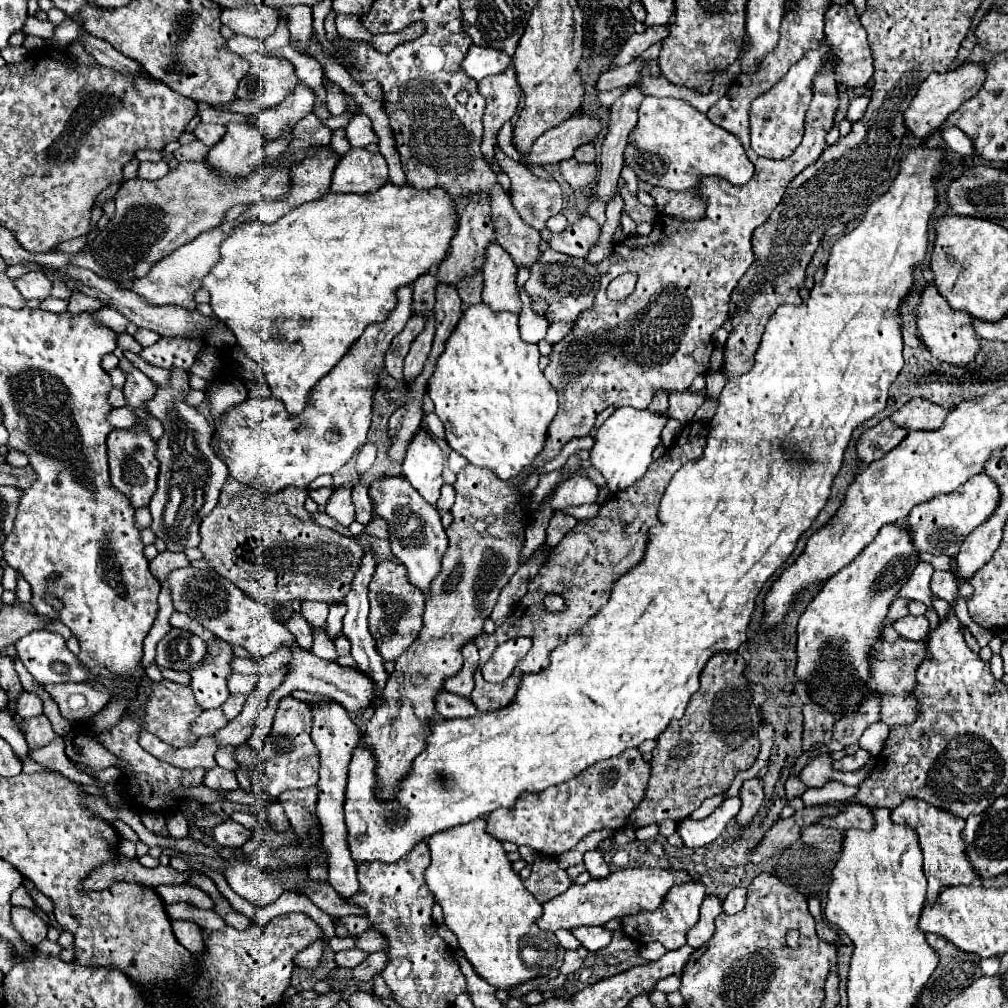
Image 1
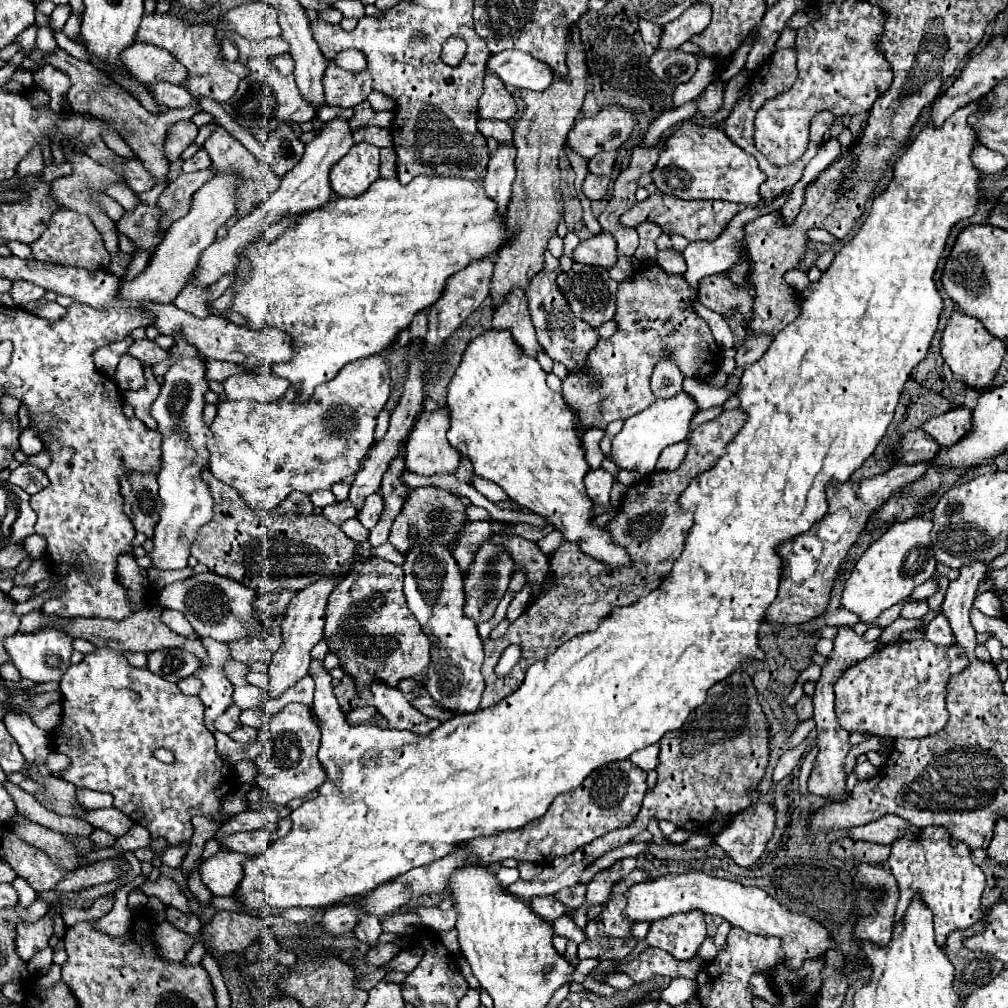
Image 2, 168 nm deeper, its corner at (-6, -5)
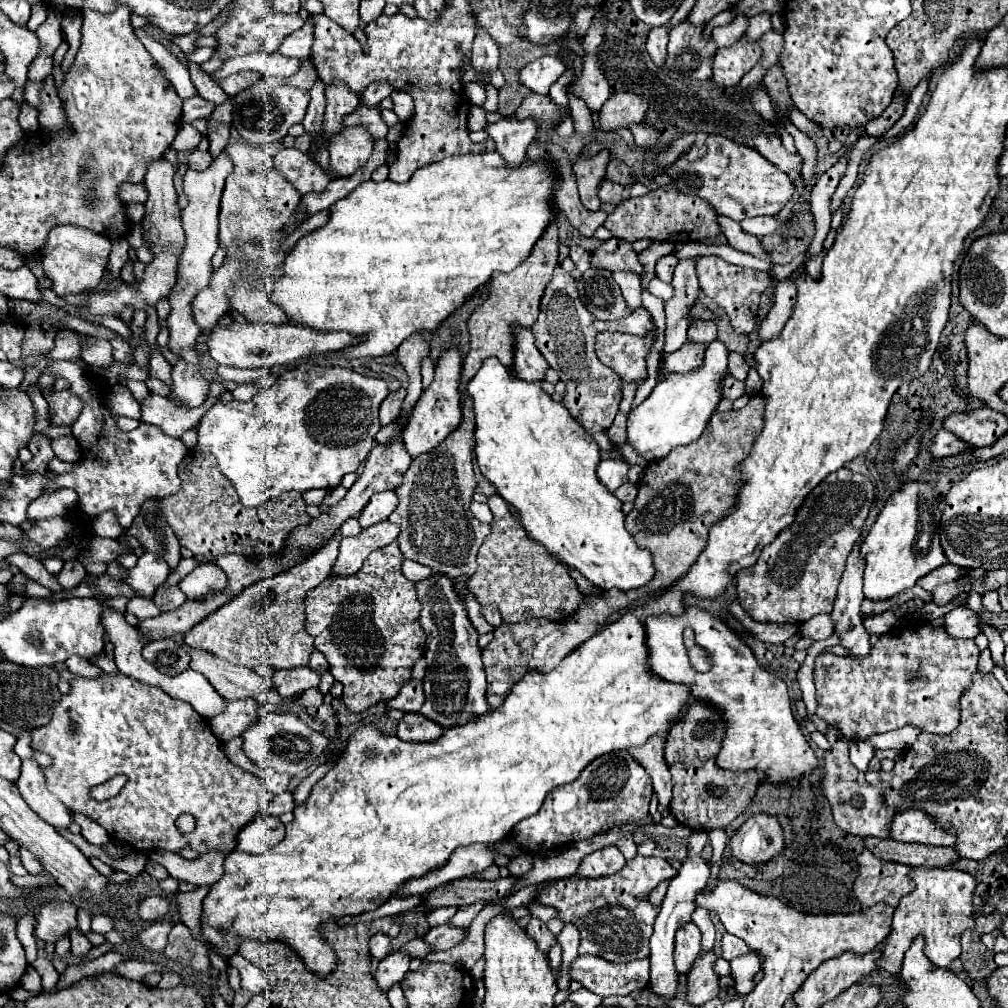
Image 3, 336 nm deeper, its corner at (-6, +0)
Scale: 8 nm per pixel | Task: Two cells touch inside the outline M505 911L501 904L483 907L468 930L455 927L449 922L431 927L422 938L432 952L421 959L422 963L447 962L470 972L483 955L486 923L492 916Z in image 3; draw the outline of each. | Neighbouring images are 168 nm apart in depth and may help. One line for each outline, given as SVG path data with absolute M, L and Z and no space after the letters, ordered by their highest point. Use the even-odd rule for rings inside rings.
M501 904L483 907L468 927L462 942L445 951L431 952L421 959L425 962L447 962L455 967L470 972L475 963L482 958L484 951L484 928L492 916L505 912Z
M447 922L443 925L431 927L422 938L428 949L432 952L438 952L451 949L458 942L462 942L466 934L467 930L460 929Z

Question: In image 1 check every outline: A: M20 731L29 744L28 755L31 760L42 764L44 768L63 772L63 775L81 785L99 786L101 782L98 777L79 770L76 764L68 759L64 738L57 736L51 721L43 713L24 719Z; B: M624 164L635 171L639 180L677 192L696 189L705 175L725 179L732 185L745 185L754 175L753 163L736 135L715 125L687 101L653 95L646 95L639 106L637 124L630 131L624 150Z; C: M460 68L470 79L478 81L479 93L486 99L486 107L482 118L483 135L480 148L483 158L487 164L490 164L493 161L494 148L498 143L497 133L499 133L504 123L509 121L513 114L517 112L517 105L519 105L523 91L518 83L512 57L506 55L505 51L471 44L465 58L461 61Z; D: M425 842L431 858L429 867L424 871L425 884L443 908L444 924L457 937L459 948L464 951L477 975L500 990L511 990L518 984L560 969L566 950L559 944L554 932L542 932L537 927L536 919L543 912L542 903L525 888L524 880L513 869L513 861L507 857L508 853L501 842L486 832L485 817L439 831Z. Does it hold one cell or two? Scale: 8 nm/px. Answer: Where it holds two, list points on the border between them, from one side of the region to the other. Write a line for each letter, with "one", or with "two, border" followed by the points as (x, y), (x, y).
A: two, border (58, 737), (54, 737), (46, 745), (30, 750)
B: one
C: two, border (511, 63), (499, 73), (489, 74), (478, 81)
D: one

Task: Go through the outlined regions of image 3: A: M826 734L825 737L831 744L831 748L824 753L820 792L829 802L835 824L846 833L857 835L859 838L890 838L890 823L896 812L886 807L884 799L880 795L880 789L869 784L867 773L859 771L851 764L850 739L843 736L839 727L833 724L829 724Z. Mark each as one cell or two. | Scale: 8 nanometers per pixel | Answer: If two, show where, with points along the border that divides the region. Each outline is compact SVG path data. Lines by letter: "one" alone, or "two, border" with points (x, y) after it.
A: one

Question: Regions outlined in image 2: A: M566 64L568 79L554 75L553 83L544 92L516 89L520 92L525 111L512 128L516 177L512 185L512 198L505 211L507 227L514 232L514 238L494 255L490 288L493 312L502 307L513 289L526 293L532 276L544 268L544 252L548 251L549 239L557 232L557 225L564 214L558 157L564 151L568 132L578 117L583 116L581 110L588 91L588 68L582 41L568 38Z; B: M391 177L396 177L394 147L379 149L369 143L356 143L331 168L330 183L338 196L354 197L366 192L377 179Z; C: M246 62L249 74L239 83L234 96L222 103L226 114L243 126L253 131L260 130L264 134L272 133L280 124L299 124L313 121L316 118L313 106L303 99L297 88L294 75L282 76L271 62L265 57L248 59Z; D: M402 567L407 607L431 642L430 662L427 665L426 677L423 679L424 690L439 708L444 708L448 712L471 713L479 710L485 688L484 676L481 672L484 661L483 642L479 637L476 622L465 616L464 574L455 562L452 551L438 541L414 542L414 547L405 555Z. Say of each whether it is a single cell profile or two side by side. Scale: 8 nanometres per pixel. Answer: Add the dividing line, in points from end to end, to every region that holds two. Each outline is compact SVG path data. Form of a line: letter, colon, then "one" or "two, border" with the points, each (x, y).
A: one
B: two, border (380, 149), (378, 168), (380, 178)
C: one
D: one

